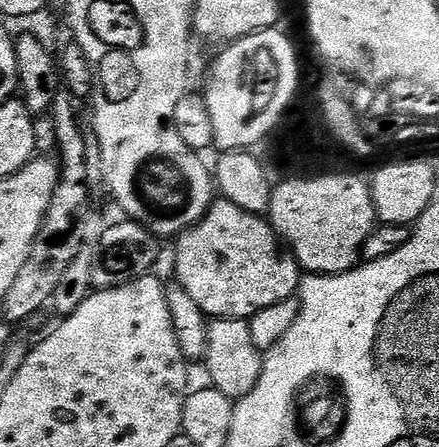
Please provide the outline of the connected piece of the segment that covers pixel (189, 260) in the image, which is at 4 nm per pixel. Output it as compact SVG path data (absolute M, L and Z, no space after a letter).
M216 200L201 222L184 231L175 239L176 278L175 281L213 319L218 318L253 318L262 308L278 304L293 297L300 289L302 267L295 254L282 245L275 230L261 215L244 211L227 200Z

